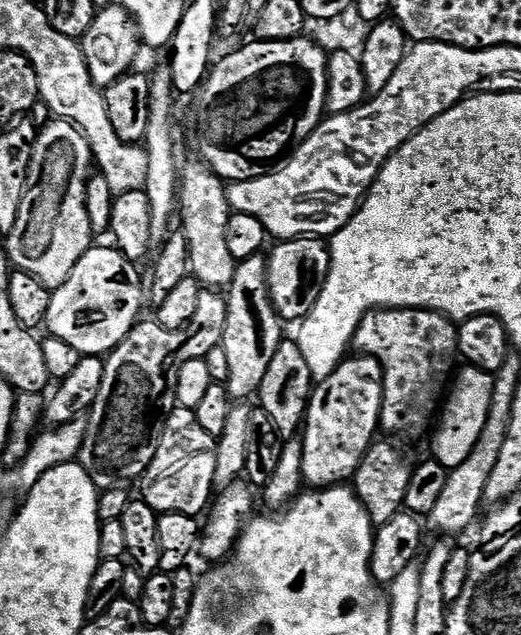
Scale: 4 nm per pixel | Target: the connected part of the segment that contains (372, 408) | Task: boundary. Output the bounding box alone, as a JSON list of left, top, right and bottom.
[300,354,382,490]

